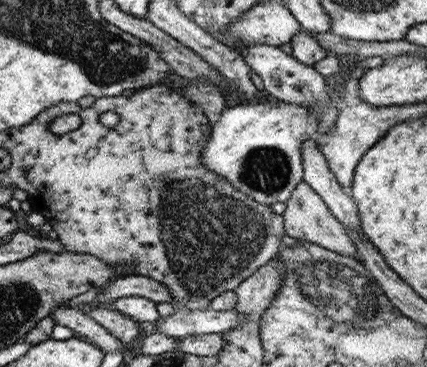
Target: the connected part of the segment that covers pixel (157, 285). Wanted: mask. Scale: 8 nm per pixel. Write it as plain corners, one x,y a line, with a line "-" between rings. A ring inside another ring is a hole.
127,275
114,278
105,287
105,291
99,293
97,304
106,305
117,298
125,296
141,296
159,303
173,303
173,296
169,288
157,280
144,275

